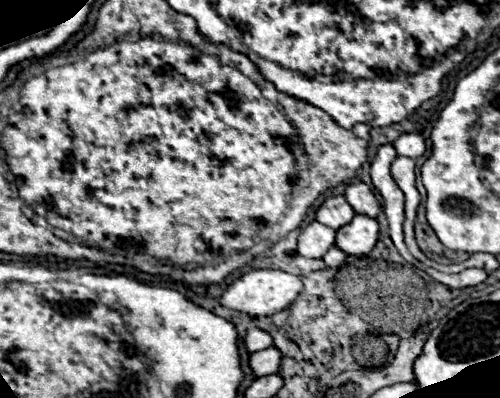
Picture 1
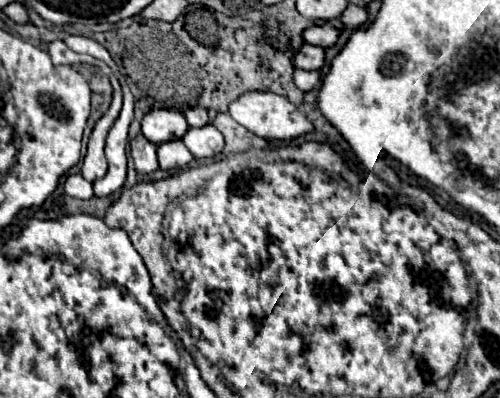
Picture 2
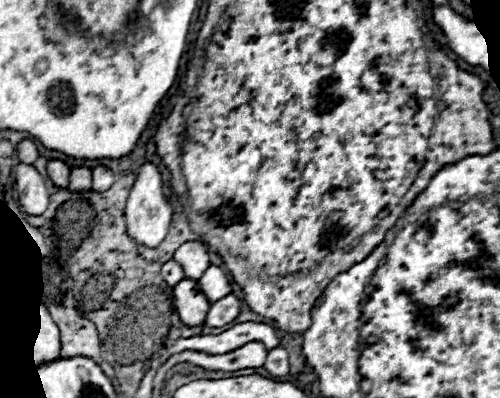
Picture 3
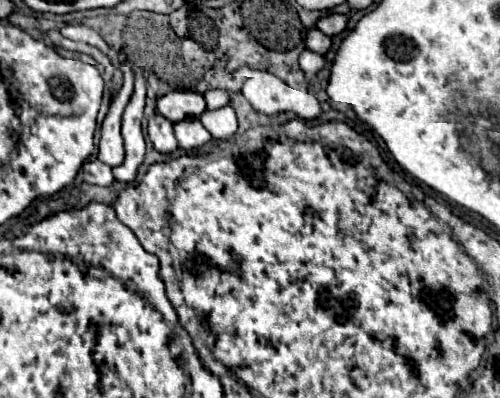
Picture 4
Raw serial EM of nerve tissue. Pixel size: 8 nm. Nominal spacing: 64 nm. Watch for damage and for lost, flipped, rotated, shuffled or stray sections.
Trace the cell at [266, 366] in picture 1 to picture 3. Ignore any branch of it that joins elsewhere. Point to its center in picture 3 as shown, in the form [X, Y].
[80, 177]

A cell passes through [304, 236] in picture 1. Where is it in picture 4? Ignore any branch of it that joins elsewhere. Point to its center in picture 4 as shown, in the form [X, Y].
[222, 124]

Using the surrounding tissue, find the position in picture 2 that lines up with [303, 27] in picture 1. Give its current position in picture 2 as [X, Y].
[120, 341]

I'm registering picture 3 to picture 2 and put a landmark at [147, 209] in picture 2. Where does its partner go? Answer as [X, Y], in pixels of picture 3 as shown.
[279, 291]

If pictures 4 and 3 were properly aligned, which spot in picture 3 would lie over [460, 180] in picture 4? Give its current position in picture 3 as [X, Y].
[168, 14]

